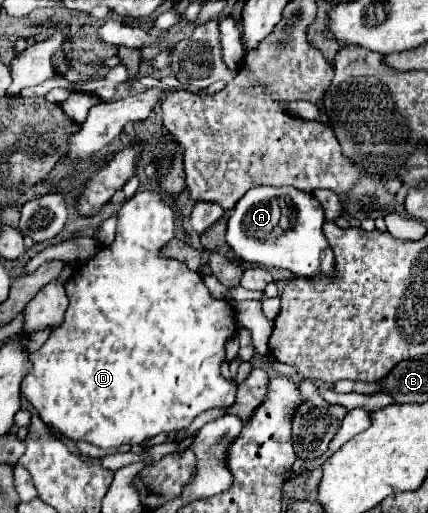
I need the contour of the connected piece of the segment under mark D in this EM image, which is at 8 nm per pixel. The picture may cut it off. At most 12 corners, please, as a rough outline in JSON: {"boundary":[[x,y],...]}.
{"boundary":[[138,191],[22,395],[100,449],[230,407],[228,299]]}

